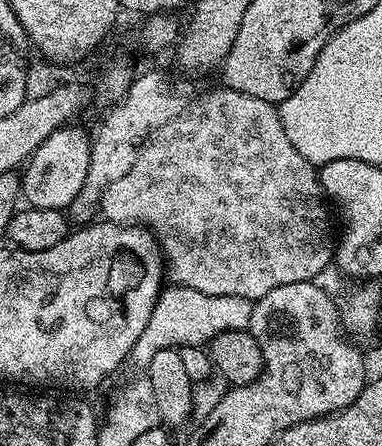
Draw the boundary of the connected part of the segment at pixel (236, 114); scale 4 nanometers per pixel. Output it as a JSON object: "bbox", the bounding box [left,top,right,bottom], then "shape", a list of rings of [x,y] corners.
{"bbox":[100,87,336,302],"shape":[[[223,87],[221,91],[212,92],[195,104],[193,101],[172,122],[160,126],[160,130],[151,134],[150,139],[139,147],[132,170],[128,170],[124,178],[112,182],[112,186],[104,190],[100,216],[103,221],[112,224],[136,224],[149,228],[158,242],[164,261],[164,272],[171,285],[191,287],[203,295],[239,296],[253,302],[268,294],[268,290],[276,290],[276,286],[305,280],[317,281],[318,275],[329,264],[331,267],[335,259],[336,228],[330,225],[331,209],[328,207],[328,197],[322,191],[322,183],[318,180],[319,169],[310,164],[308,158],[304,158],[304,154],[300,154],[300,150],[292,146],[292,142],[288,142],[288,134],[284,134],[284,126],[278,117],[277,107],[264,102],[264,98],[252,98],[252,94],[240,94],[231,88]]]}

